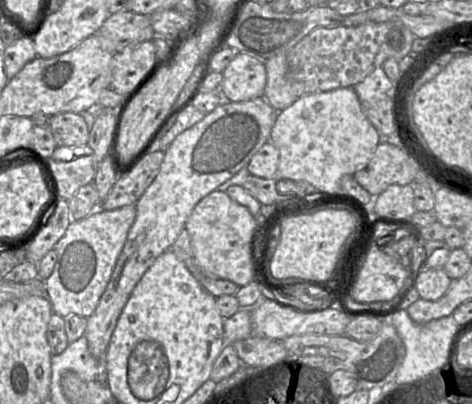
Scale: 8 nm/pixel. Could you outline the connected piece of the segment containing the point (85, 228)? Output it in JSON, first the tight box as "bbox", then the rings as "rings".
{"bbox":[45,205,136,318],"rings":[[[136,205],[115,210],[95,209],[89,216],[72,221],[54,250],[57,261],[51,276],[45,280],[46,297],[53,312],[62,317],[79,315],[88,318],[95,311],[105,291],[128,232],[136,218]]]}

